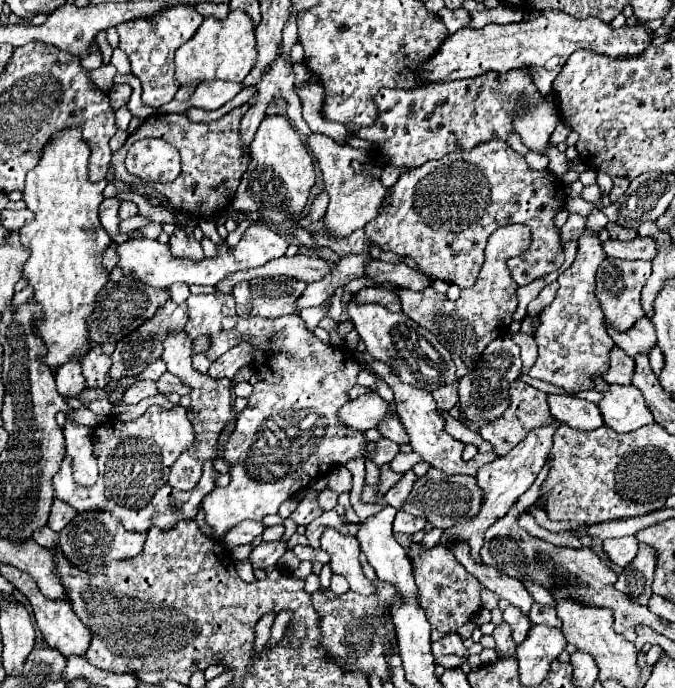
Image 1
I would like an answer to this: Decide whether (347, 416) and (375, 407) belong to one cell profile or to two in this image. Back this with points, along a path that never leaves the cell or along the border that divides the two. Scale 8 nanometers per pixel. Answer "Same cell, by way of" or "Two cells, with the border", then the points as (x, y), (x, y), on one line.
Same cell, by way of (361, 412)

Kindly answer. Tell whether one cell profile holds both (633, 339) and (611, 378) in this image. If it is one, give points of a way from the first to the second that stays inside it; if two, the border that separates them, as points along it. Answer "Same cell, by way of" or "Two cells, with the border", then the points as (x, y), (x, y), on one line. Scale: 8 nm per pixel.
Two cells, with the border (615, 345), (618, 346), (619, 349), (624, 350), (624, 352), (626, 352), (628, 356), (631, 356), (633, 359), (635, 359)

